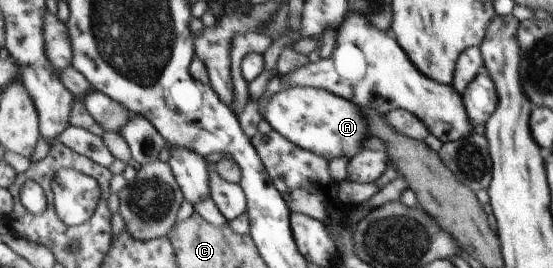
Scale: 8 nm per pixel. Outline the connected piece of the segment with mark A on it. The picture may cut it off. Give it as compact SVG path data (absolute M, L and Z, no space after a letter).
M292 86L289 89L282 90L275 94L267 103L264 117L274 130L282 133L291 141L297 142L297 145L327 157L329 161L341 157L347 157L349 160L359 155L365 149L365 141L371 138L368 117L364 111L356 105L332 91L315 86Z

